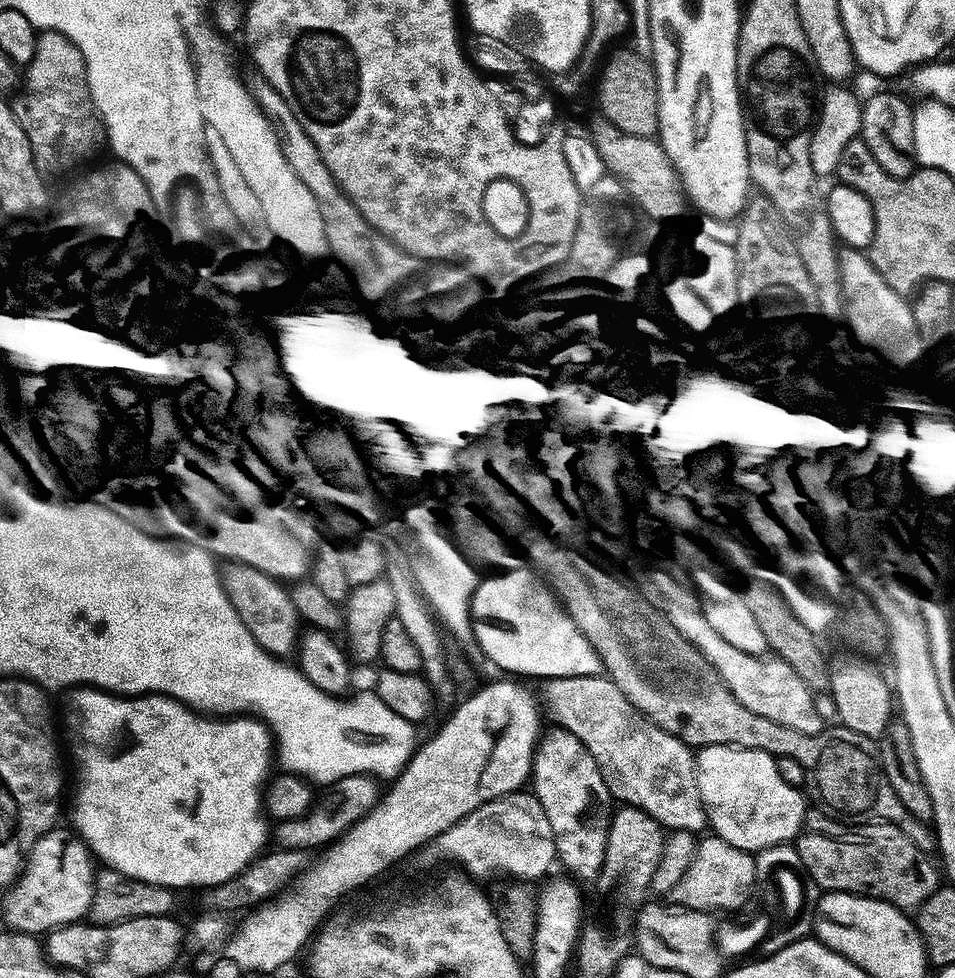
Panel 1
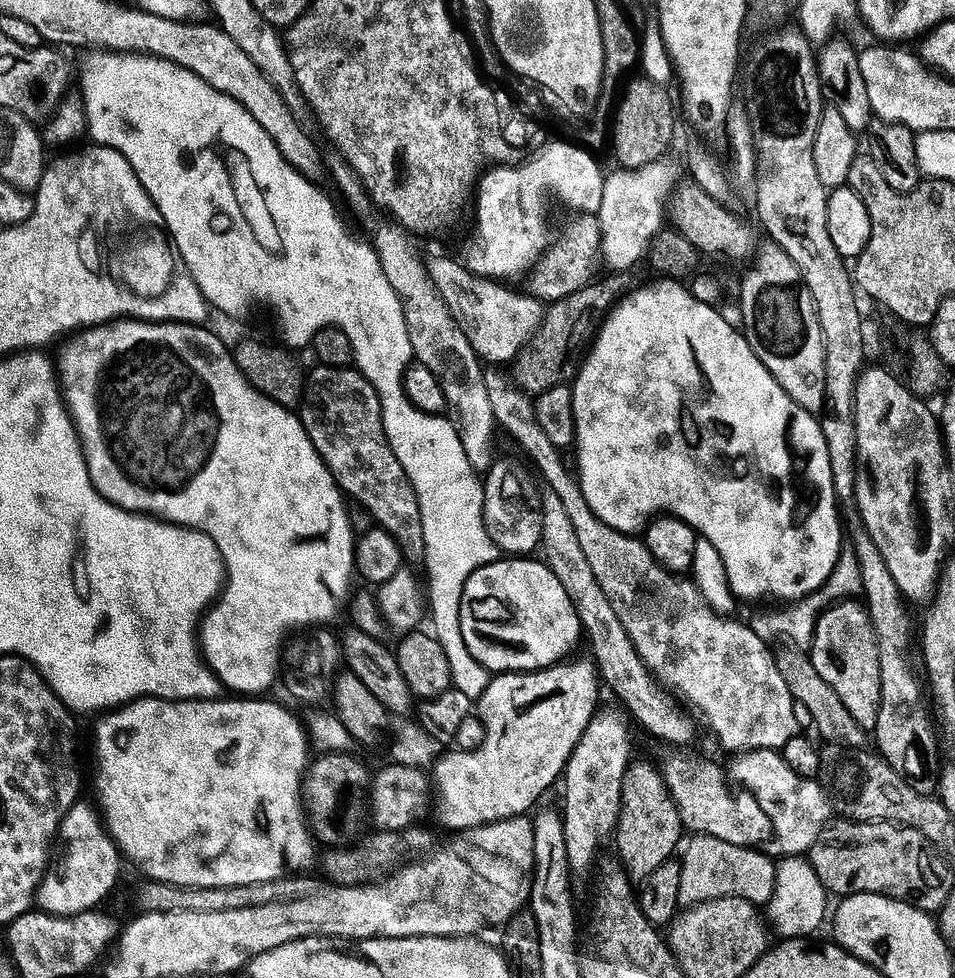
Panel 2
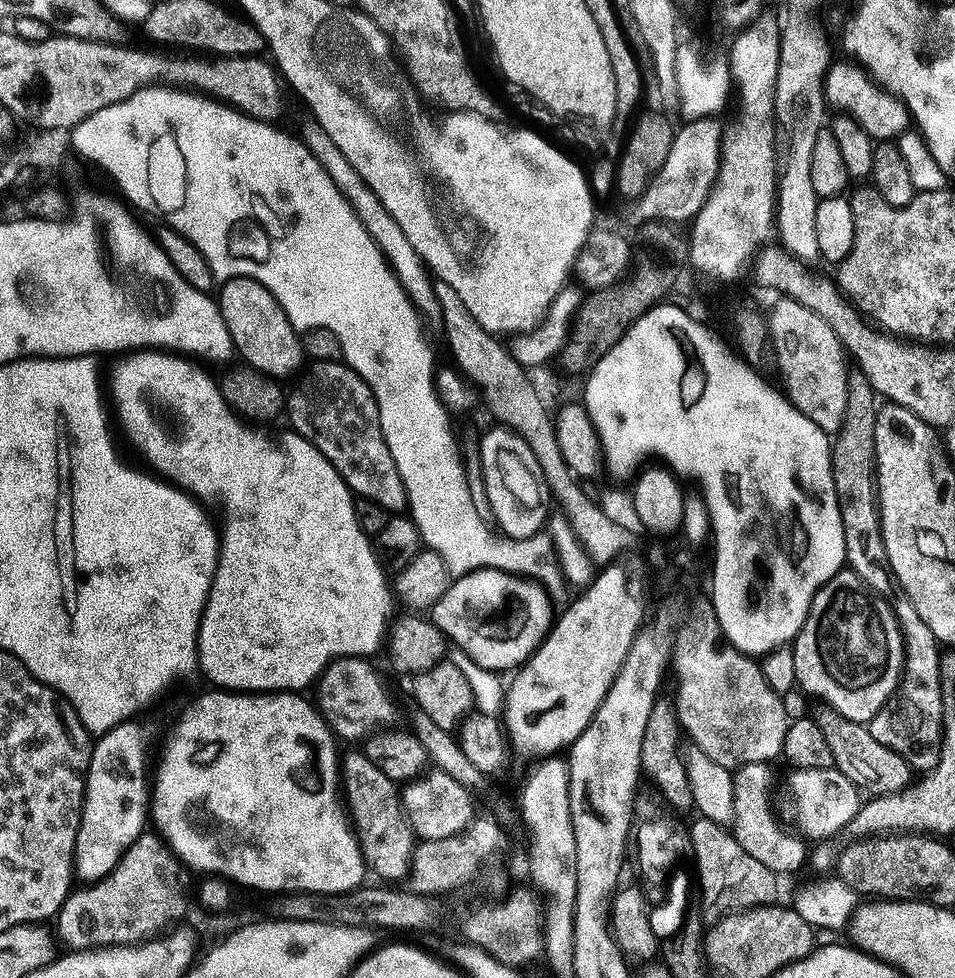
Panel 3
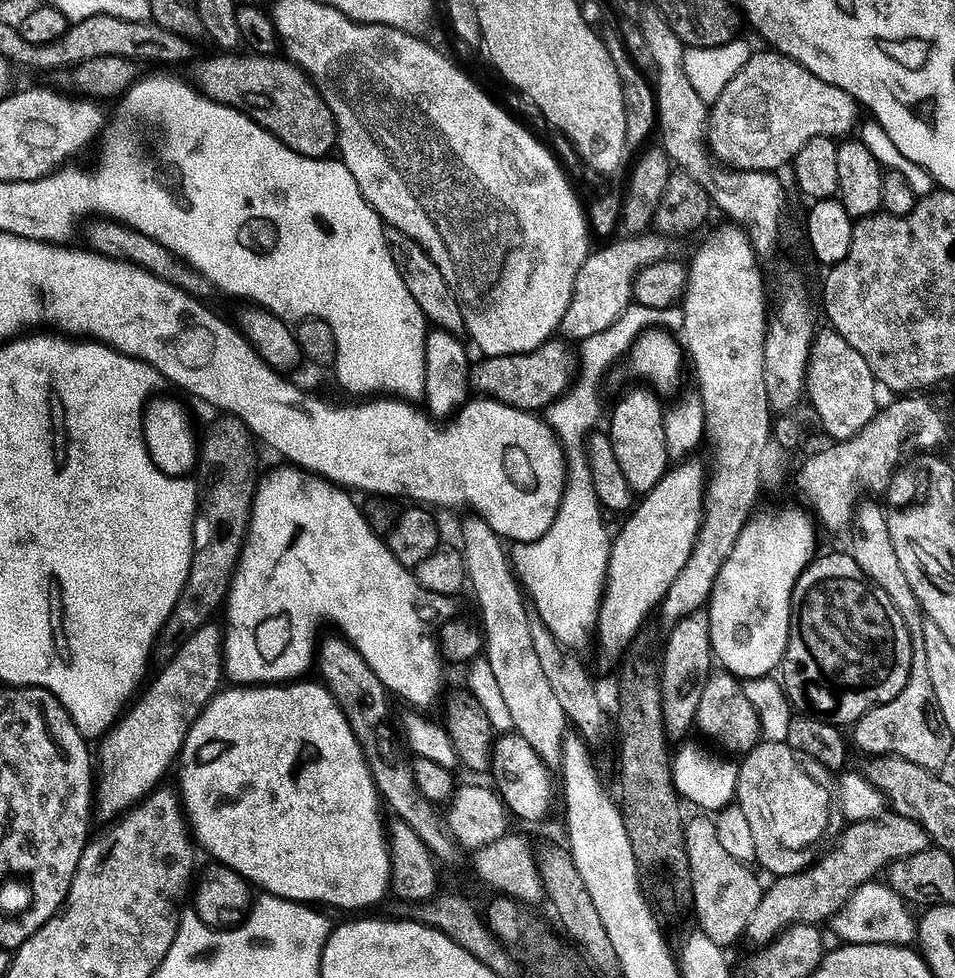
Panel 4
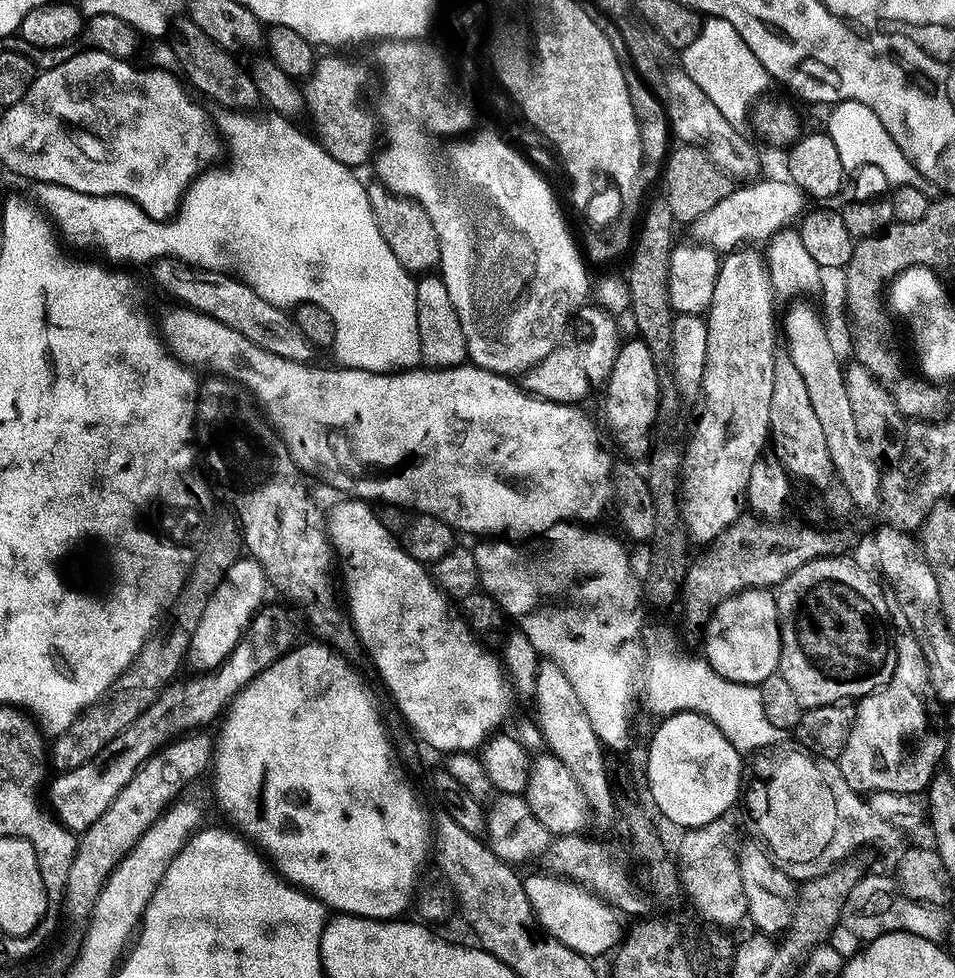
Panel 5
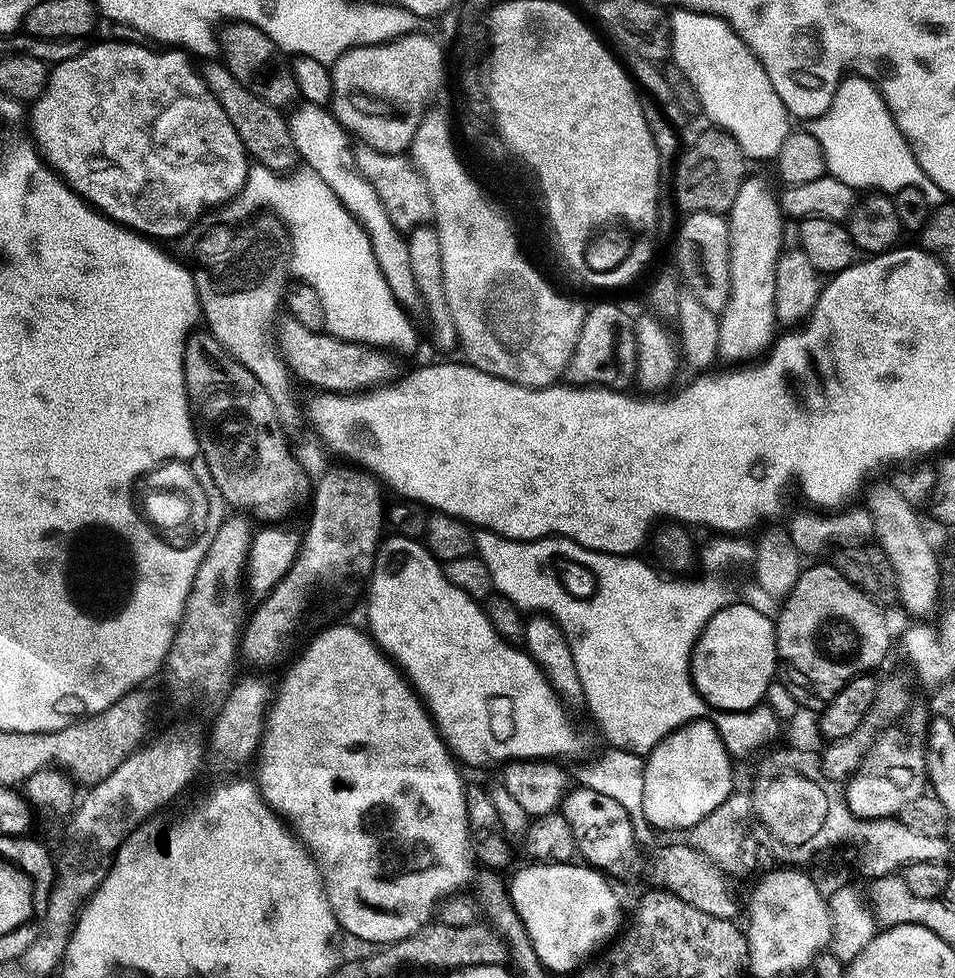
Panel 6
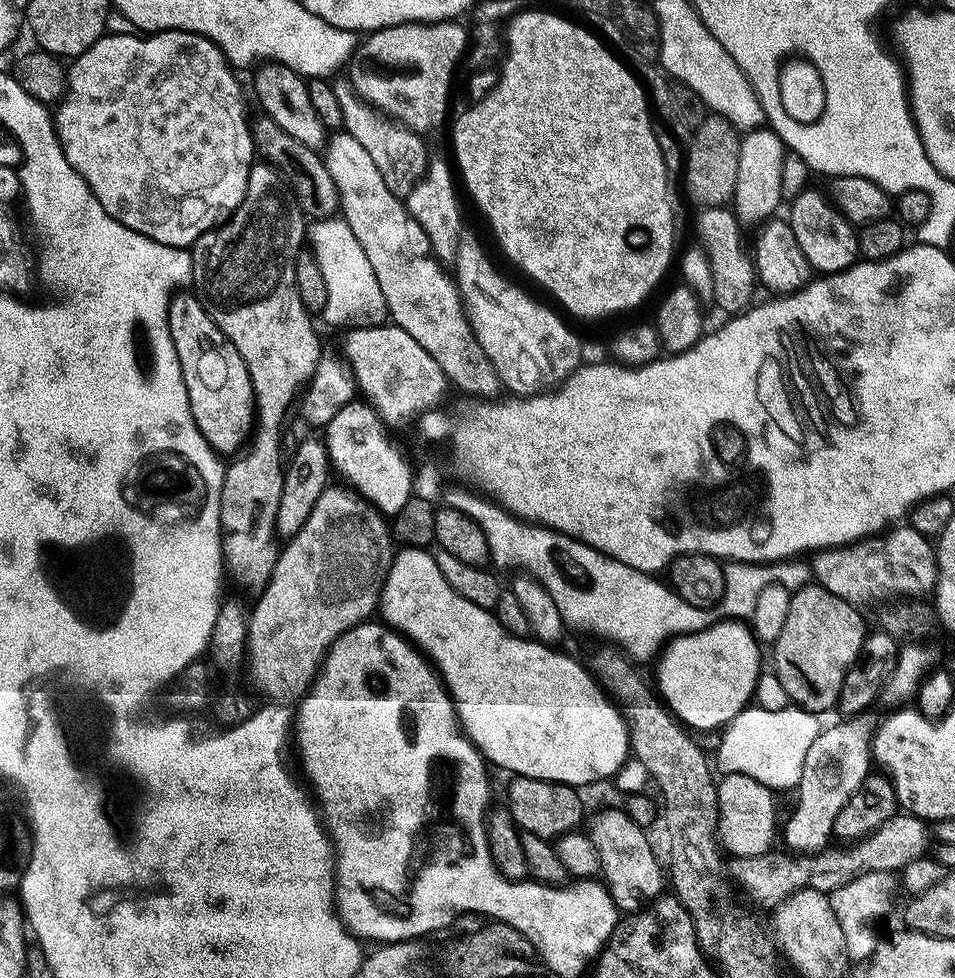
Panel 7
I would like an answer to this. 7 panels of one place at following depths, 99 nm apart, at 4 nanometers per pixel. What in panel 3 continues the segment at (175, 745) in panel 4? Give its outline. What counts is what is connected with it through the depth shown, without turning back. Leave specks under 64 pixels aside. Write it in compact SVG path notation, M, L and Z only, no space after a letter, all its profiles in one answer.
M133 718L125 724L120 724L114 730L110 730L105 736L99 737L95 741L92 750L92 761L90 762L90 770L88 771L88 785L84 791L84 813L82 814L82 822L78 830L78 842L76 843L76 862L74 865L74 876L77 881L83 882L85 885L97 884L99 880L105 880L108 875L116 869L118 862L128 852L130 846L138 840L140 836L145 835L146 829L150 824L150 768L148 772L148 755L152 752L152 743L156 740L156 728L150 721L144 720L139 724L139 719Z

